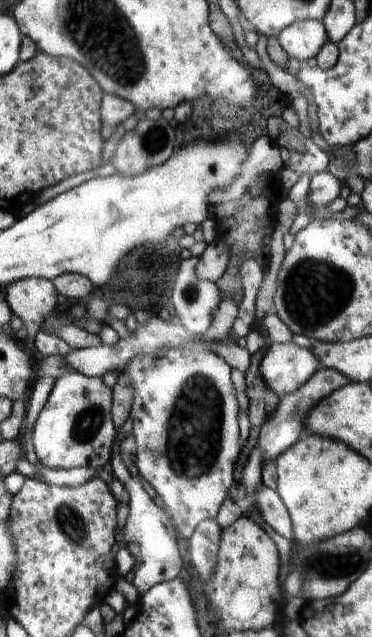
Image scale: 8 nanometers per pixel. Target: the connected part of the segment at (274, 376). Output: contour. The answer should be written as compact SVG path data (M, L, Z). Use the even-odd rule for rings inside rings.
M293 342L271 344L259 362L259 374L265 386L279 398L307 384L319 366L321 362L307 348L299 348Z

